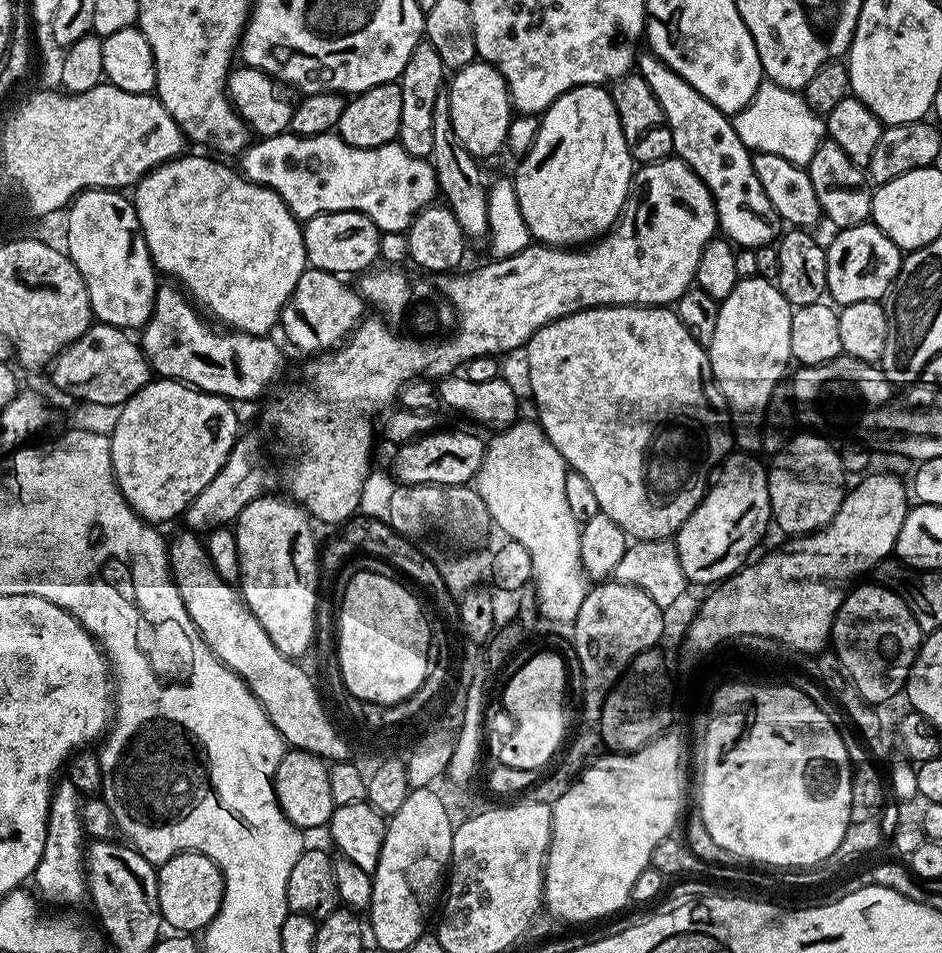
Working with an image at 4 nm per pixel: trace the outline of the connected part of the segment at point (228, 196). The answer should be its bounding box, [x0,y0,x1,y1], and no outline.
[134,154,309,336]

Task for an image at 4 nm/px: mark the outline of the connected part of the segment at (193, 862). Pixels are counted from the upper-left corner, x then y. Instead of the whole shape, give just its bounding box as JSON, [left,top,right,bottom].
[156,852,224,934]

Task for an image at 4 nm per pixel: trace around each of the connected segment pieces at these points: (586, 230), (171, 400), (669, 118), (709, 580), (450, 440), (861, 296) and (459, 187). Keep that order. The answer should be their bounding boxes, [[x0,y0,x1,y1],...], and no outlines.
[[514,84,634,248],[110,378,241,526],[638,50,782,249],[675,455,773,586],[392,431,485,488],[826,222,902,306],[430,91,488,241]]

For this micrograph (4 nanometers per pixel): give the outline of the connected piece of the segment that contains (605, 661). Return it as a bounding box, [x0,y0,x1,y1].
[570,578,665,718]

